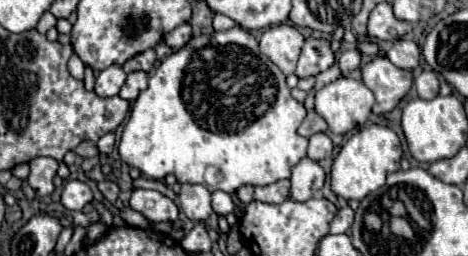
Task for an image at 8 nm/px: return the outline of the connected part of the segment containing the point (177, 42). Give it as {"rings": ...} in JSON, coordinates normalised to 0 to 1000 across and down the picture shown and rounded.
{"rings":[[[387,90],[382,105],[374,105],[370,121],[348,137],[348,168],[370,191],[387,191],[404,152],[408,152],[408,98],[404,90]]]}

